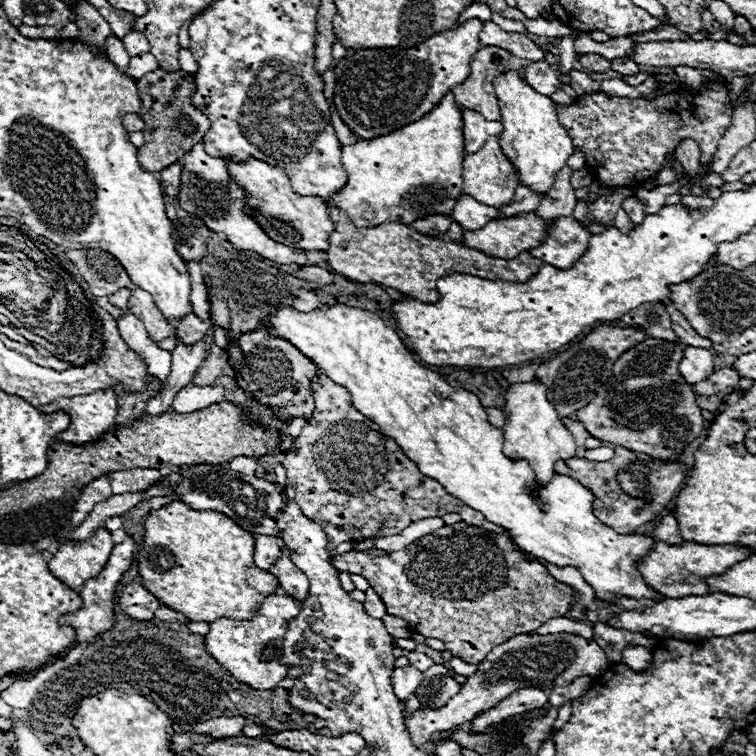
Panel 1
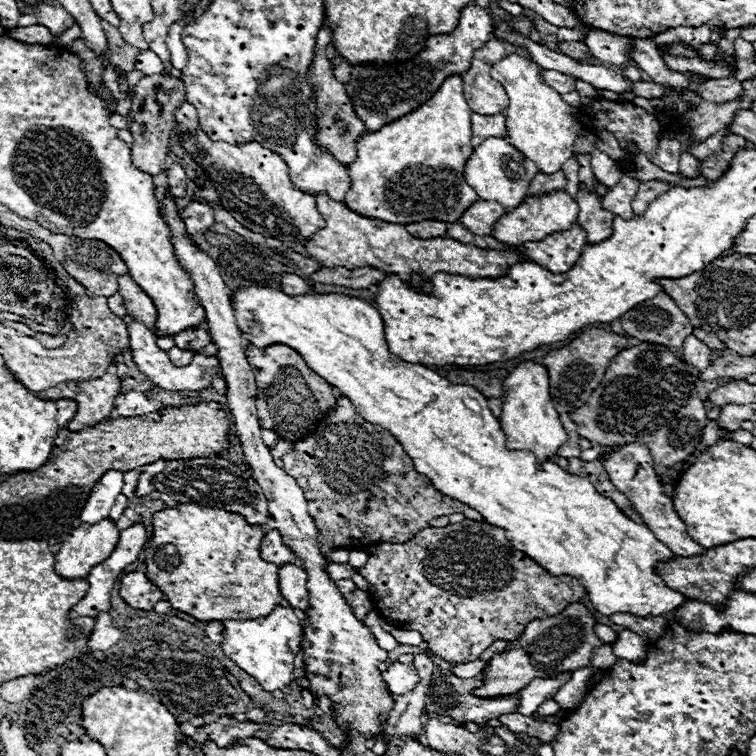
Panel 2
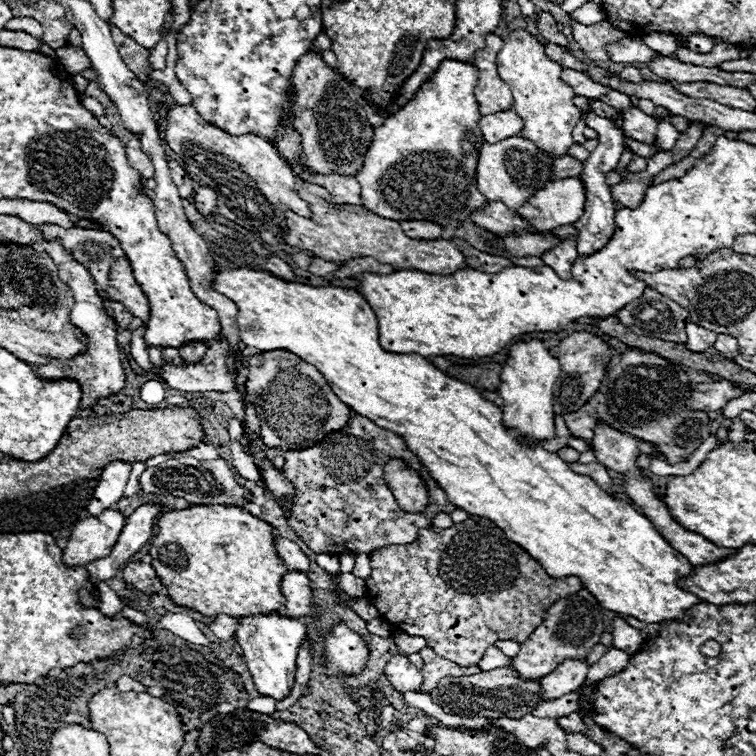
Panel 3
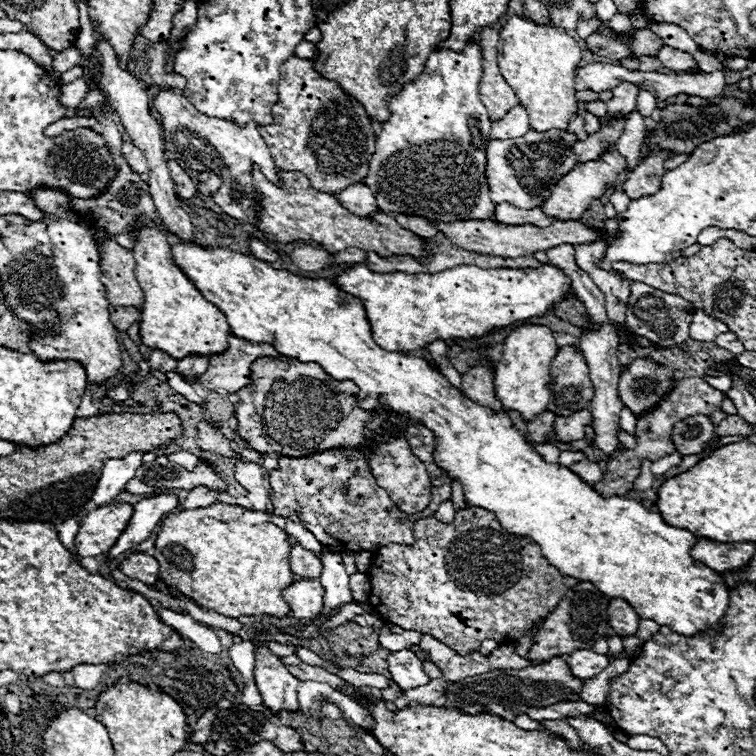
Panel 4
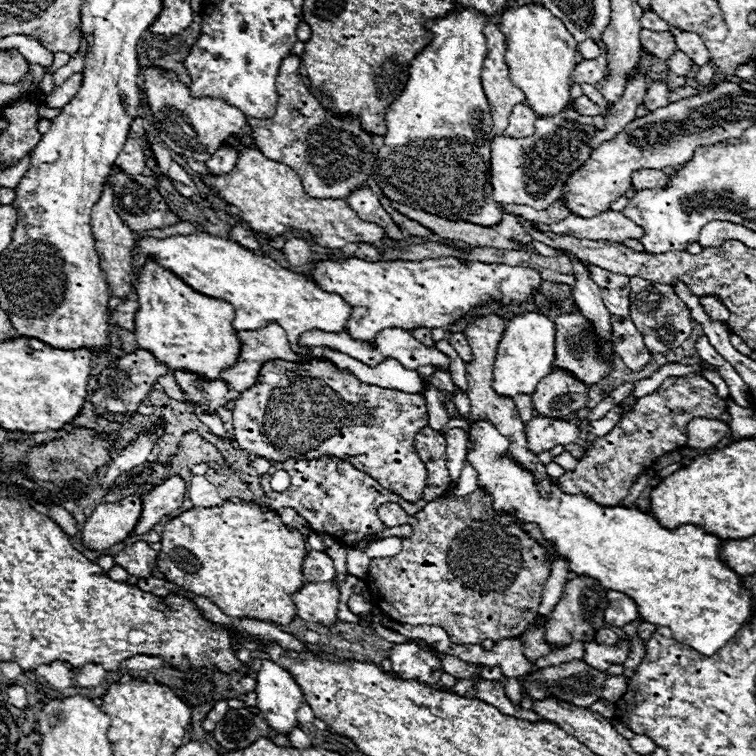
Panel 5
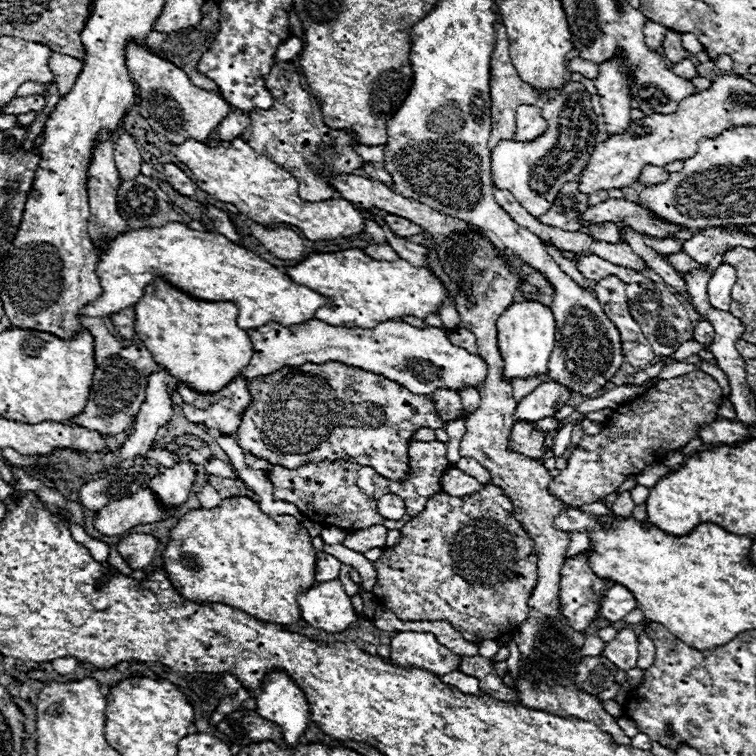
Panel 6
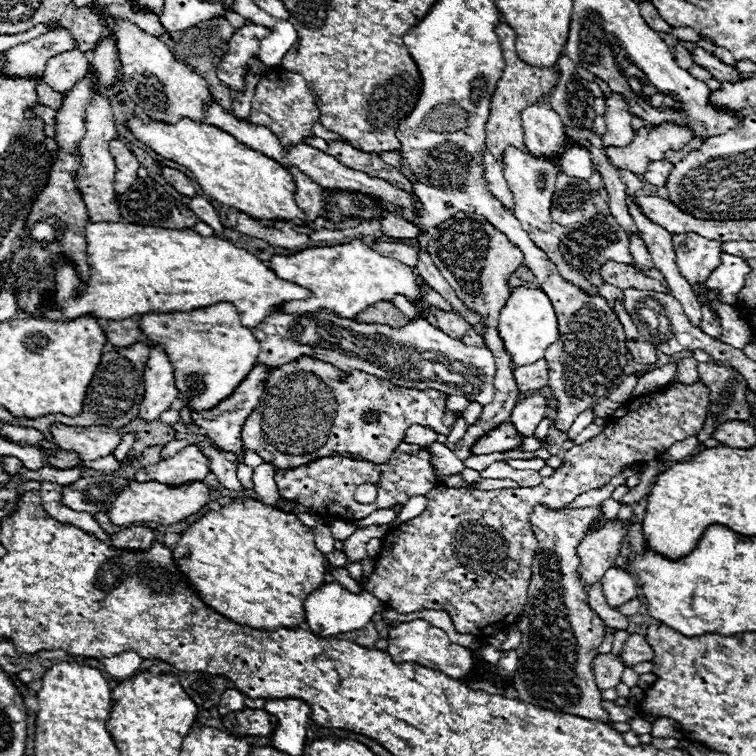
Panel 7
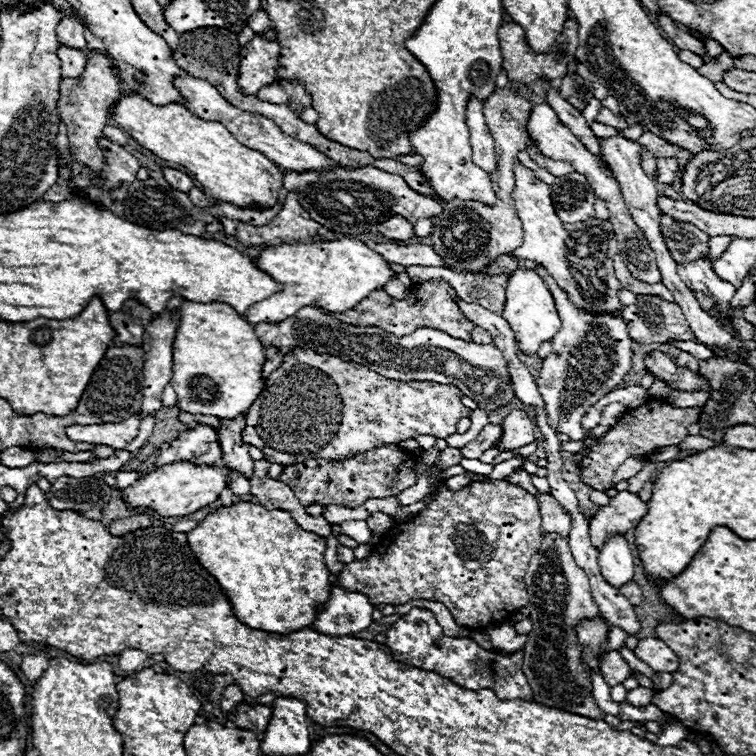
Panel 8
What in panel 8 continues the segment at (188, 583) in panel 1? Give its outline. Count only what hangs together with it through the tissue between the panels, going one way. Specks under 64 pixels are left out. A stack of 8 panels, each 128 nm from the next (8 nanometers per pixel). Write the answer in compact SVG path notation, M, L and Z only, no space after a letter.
M240 502L208 514L188 532L188 544L200 564L222 584L240 622L264 632L290 634L312 626L332 590L332 574L324 562L326 542L302 530L286 510L266 510Z

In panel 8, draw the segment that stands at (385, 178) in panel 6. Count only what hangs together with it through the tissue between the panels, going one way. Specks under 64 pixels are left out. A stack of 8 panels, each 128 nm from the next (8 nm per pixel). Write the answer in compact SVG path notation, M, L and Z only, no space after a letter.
M208 26L208 28L196 28L196 30L188 30L184 34L180 34L180 44L178 44L178 52L174 54L176 62L180 64L180 68L184 68L190 76L196 76L200 80L208 80L212 86L216 86L220 90L220 94L234 104L236 108L242 108L246 112L256 112L262 116L268 116L270 120L274 120L276 124L280 124L280 128L284 128L284 132L288 132L290 136L296 136L296 140L304 140L304 144L312 144L318 152L324 152L326 156L332 156L332 160L336 160L342 166L372 166L378 168L382 172L390 172L390 174L398 174L402 176L410 188L414 188L416 192L424 192L424 196L434 196L434 188L430 186L430 182L422 176L422 172L416 166L406 166L398 160L374 160L368 152L360 152L342 144L336 144L334 140L328 140L326 136L322 136L318 132L316 126L306 124L302 118L298 118L288 106L284 104L270 104L270 102L262 102L258 100L258 96L246 96L240 86L238 86L238 64L240 64L240 44L238 44L238 34L224 30L224 28L216 28L216 26Z

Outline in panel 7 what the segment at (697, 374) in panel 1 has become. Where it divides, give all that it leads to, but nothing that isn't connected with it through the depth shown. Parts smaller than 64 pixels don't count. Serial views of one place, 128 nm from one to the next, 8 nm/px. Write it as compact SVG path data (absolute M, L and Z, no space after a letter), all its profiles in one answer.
M720 254L720 264L710 272L706 284L710 288L720 290L724 304L734 304L738 300L738 292L744 286L744 276L750 272L750 266L744 258L734 254Z

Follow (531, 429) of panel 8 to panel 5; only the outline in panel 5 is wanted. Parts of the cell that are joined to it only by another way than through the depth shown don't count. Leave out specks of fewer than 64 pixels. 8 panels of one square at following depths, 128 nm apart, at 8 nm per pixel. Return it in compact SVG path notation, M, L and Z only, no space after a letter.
M554 370L540 380L536 394L532 394L532 408L538 416L564 418L586 406L586 386L562 370Z

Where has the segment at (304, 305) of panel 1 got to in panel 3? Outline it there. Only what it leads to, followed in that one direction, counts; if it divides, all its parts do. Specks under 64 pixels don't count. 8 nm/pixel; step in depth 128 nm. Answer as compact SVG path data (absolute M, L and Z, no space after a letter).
M268 256L268 258L266 258L266 270L272 272L274 276L278 276L278 278L294 280L294 272L292 272L290 266L288 266L282 258L278 258L278 256Z

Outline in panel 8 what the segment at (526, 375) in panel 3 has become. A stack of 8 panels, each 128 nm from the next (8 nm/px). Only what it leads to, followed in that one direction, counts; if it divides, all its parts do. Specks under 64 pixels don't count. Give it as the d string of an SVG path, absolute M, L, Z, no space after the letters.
M516 268L508 278L506 306L502 310L502 316L510 322L524 354L536 352L544 340L550 340L560 330L560 316L558 316L554 298L548 286L544 284L544 280L532 268Z

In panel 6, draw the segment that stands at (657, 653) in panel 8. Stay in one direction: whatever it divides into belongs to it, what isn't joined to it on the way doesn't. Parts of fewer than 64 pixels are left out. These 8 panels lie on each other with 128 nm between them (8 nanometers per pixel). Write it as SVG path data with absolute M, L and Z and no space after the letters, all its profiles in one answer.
M630 628L620 630L616 640L606 644L606 650L602 652L602 656L606 656L620 670L636 668L636 660L638 660L638 636L634 634L634 630L630 630Z

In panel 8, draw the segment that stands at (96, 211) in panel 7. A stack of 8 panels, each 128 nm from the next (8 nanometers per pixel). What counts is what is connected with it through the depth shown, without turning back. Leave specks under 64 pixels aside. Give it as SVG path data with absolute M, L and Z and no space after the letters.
M102 52L88 54L86 68L82 76L78 78L66 78L60 82L60 100L58 100L58 112L62 122L68 128L68 138L76 150L76 160L90 166L92 170L100 170L104 166L102 152L96 146L96 140L102 138L102 128L106 126L106 118L110 114L112 104L120 96L118 78L114 76L114 62L104 56Z

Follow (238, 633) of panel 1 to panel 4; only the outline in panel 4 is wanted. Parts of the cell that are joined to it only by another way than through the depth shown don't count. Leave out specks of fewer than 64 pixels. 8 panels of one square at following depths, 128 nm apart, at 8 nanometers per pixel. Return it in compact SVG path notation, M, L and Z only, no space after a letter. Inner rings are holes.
M324 548L322 554L320 554L320 560L324 562L324 572L320 576L320 582L322 586L328 590L326 592L326 608L322 612L328 614L334 606L344 606L344 604L350 604L354 602L352 596L350 596L350 588L348 588L348 574L344 570L344 564L342 564L342 556ZM256 644L256 664L254 664L254 680L262 694L264 706L276 716L280 716L282 710L296 712L298 700L296 700L296 686L298 678L292 676L286 666L274 656L266 646Z

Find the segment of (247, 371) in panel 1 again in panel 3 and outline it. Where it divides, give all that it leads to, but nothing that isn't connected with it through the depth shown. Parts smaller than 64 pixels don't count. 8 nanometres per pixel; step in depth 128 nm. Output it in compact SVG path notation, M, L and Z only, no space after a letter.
M258 352L246 360L246 368L246 404L254 404L260 416L260 440L264 446L304 450L348 426L352 410L332 392L330 384L312 364L292 352Z

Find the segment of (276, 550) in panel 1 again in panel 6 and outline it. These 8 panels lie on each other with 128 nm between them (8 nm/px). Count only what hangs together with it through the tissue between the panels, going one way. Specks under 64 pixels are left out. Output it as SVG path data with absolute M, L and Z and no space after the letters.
M318 552L316 554L318 560L316 560L316 580L318 582L330 582L334 578L338 578L338 572L340 572L340 560L326 554L326 552Z

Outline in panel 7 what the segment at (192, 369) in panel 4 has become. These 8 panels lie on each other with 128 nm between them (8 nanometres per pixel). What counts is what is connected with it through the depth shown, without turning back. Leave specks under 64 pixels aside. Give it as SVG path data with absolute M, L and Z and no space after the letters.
M256 366L248 376L246 380L240 384L240 388L236 388L236 392L222 400L216 408L212 410L204 410L204 412L192 412L192 418L196 422L196 426L200 426L210 442L218 448L218 450L224 450L224 452L232 452L236 456L242 456L244 454L244 446L242 446L242 440L240 440L240 432L242 432L242 426L246 422L246 418L252 414L252 410L256 408L256 402L260 400L262 392L264 392L264 384L266 384L266 378L268 378L268 372L270 368L264 368L264 366Z

